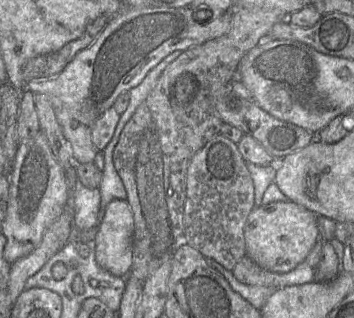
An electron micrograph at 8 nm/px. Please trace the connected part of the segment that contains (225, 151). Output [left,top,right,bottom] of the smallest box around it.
[184,134,254,271]

